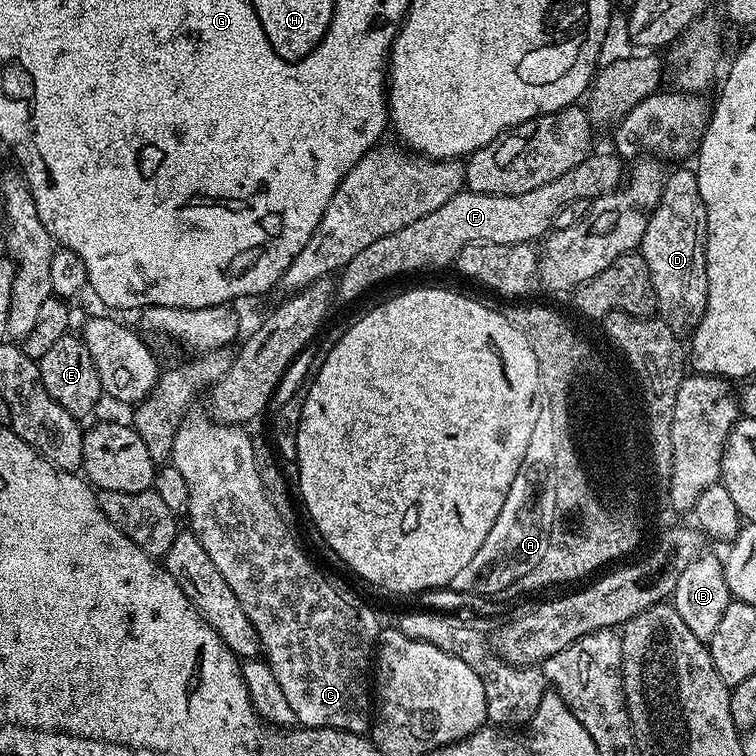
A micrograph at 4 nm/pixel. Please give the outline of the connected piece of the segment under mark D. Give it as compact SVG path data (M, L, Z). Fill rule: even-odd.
M688 166L677 167L680 168L677 172L669 171L665 175L662 198L654 214L650 214L650 222L646 222L646 234L642 234L638 249L648 267L659 319L677 334L695 332L708 301L704 245L708 241L706 206L698 190L695 171L684 167Z

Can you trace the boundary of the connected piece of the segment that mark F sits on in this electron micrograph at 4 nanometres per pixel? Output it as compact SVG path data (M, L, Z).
M611 151L598 152L589 154L585 160L578 162L578 166L574 166L574 170L566 170L566 174L554 178L554 182L546 182L546 186L537 186L535 190L526 190L526 194L495 196L462 190L454 198L450 198L450 202L438 206L434 214L426 214L426 218L418 218L418 222L410 222L410 226L402 230L394 230L394 234L386 234L386 238L378 238L378 242L373 242L364 250L359 251L339 273L339 299L356 300L367 288L372 288L383 280L392 280L403 272L420 272L423 268L434 267L435 264L451 265L456 255L471 244L532 244L539 241L552 228L554 214L558 214L559 208L566 206L566 202L574 202L574 198L586 198L593 201L596 197L620 187L622 183L621 157Z

